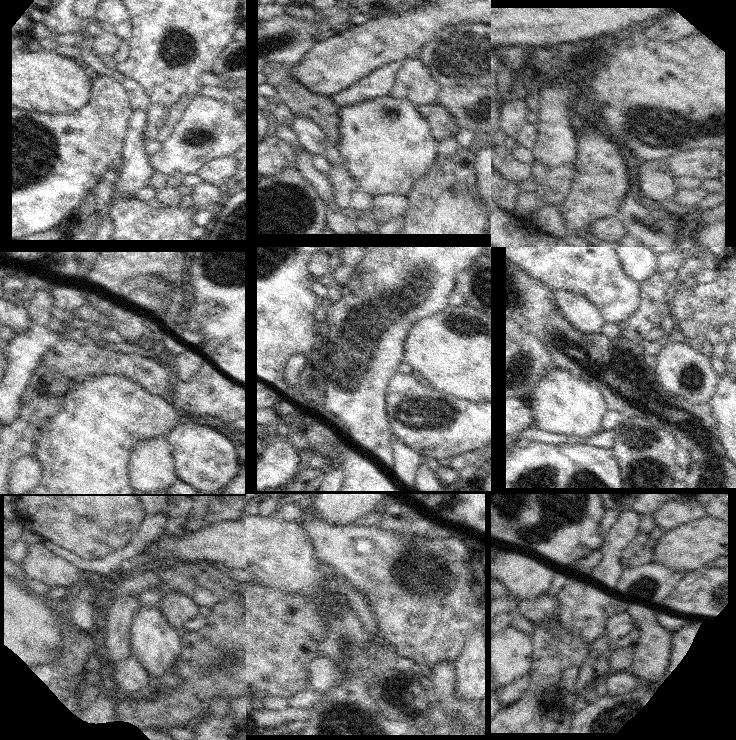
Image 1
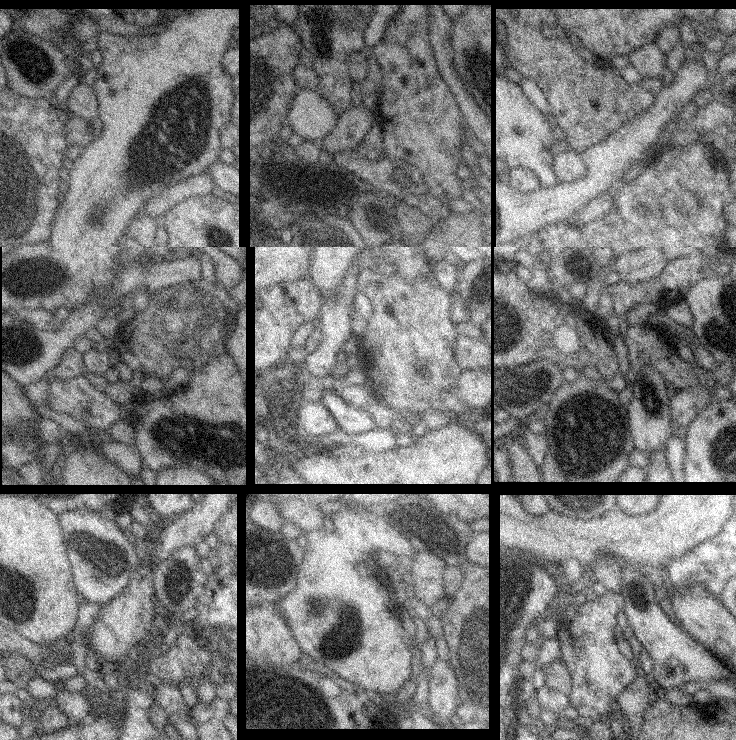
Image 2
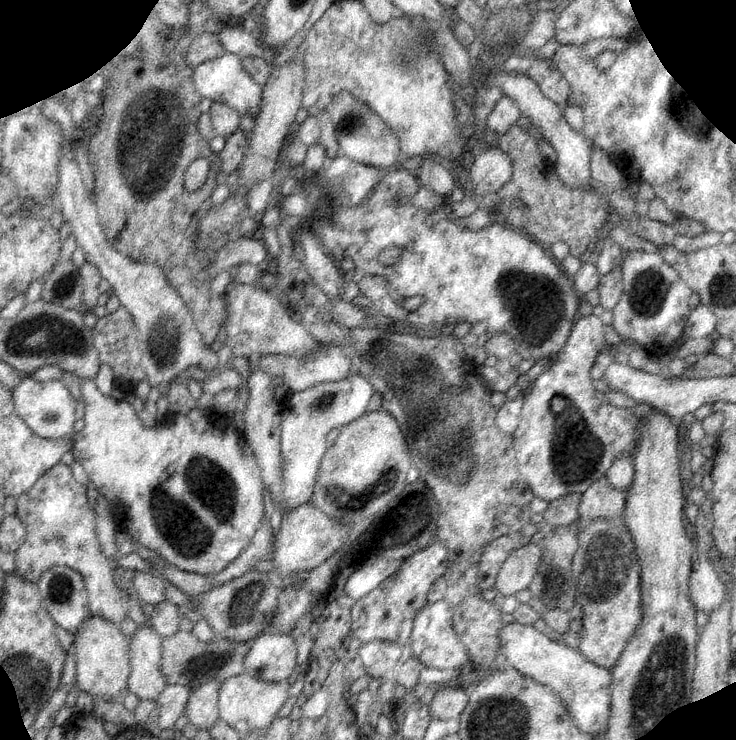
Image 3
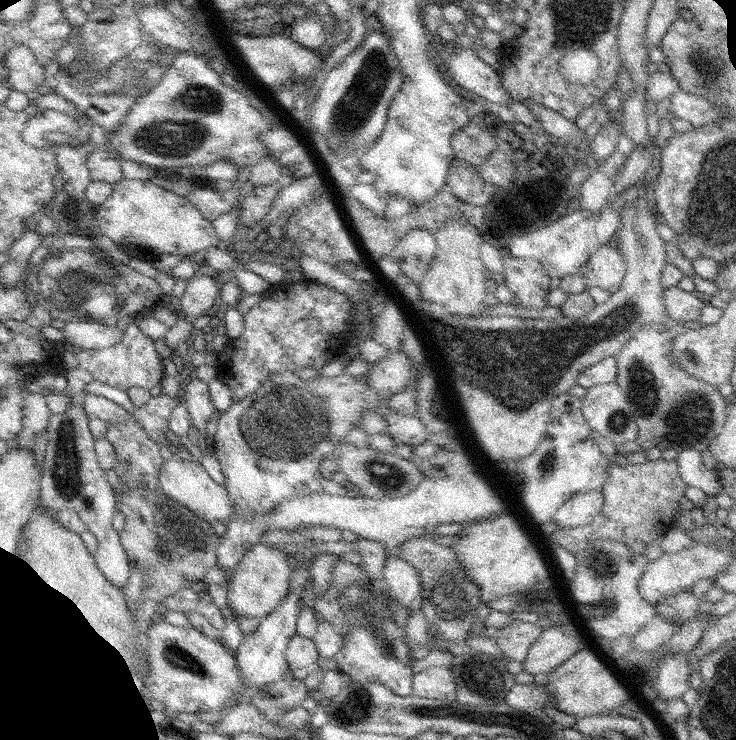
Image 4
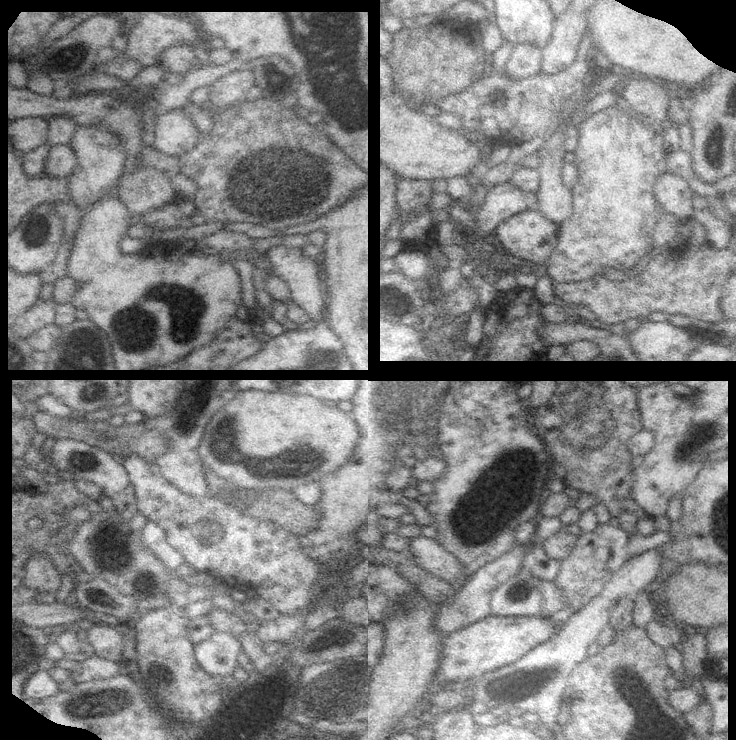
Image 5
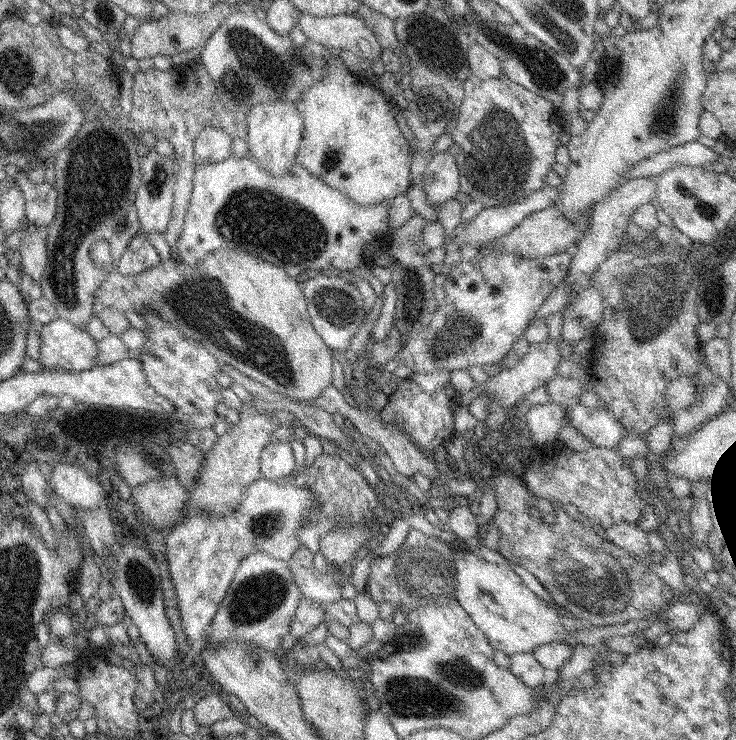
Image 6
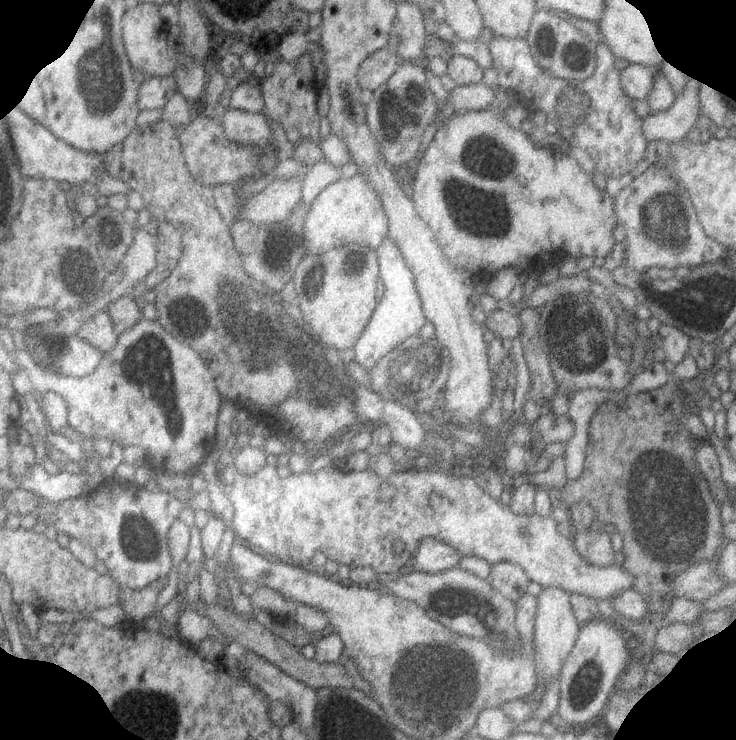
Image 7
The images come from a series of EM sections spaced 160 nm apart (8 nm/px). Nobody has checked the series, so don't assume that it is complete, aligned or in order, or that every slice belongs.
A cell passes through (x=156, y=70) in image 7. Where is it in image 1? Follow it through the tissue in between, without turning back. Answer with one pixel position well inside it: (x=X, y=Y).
(x=701, y=164)

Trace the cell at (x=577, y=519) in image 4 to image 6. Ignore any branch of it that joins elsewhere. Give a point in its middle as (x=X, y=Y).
(x=210, y=145)

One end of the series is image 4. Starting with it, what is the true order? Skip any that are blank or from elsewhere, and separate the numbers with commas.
4, 6, 2, 5, 1, 3, 7

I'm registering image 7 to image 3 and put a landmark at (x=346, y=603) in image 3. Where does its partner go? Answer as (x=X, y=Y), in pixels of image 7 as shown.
(x=302, y=145)

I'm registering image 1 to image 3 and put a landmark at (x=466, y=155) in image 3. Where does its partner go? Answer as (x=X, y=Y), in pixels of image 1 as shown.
(x=130, y=331)

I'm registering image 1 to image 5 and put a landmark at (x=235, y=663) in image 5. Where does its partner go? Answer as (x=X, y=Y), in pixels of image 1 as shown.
(x=541, y=132)

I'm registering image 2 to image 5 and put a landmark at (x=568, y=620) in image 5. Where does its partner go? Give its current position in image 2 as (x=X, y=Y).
(x=12, y=402)

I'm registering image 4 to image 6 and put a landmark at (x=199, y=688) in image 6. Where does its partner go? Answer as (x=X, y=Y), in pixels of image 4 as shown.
(x=355, y=30)

